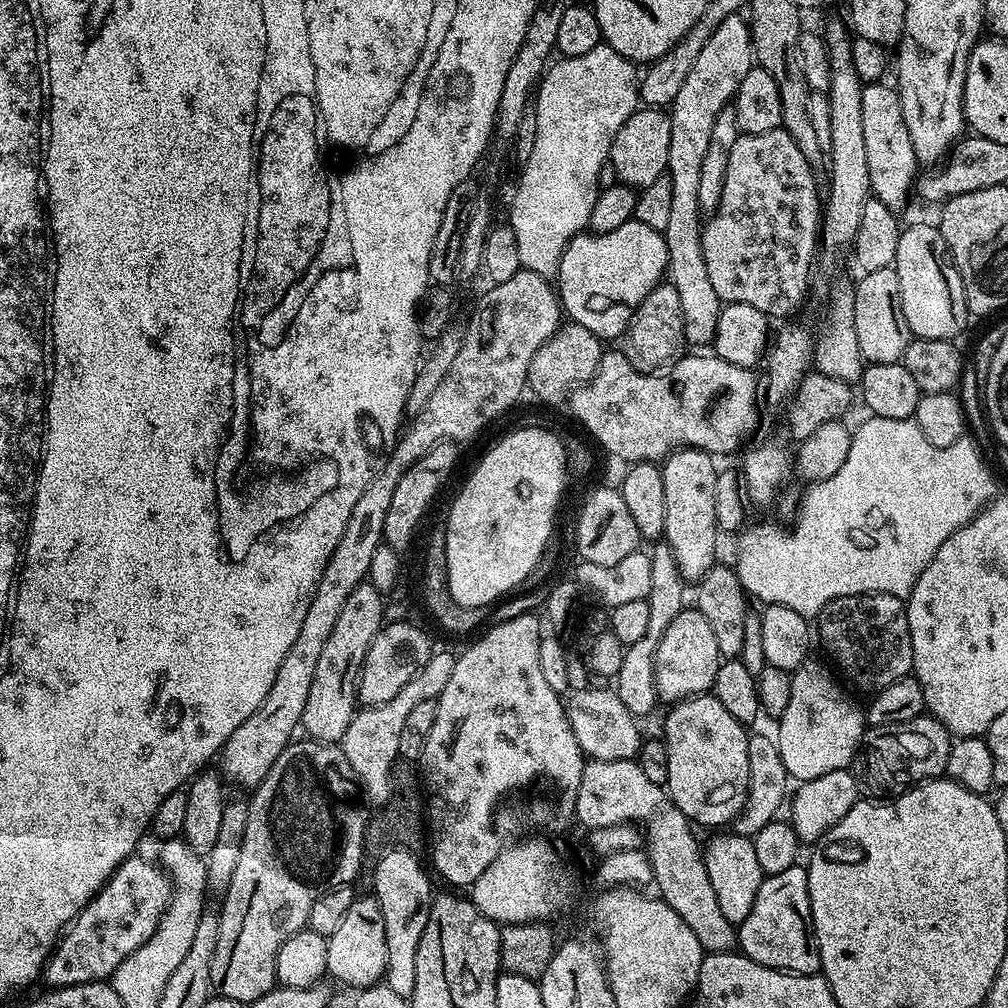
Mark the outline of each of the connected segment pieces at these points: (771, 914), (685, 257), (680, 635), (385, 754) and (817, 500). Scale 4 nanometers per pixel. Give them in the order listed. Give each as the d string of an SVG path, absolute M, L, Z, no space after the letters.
M797 862L782 870L782 874L765 876L762 886L758 890L758 898L754 898L754 906L750 914L738 926L738 948L745 956L767 968L776 968L779 972L795 972L798 976L815 976L820 972L820 956L814 951L814 933L812 930L812 911L810 910L810 894L808 893L808 869L803 863Z
M740 14L726 18L718 26L718 30L710 34L706 46L702 46L682 90L678 90L678 98L674 98L670 105L672 125L666 174L670 178L672 189L670 218L663 233L668 255L666 276L674 290L678 290L678 298L682 301L684 339L689 345L711 345L718 330L718 314L722 307L722 301L718 298L718 293L710 282L710 274L706 271L706 258L702 258L702 213L698 206L698 181L702 158L706 158L710 130L714 130L718 114L733 103L742 78L746 78L753 66L752 29L749 21Z
M695 606L685 607L684 611L666 626L662 642L656 651L656 694L661 701L679 702L689 696L707 693L712 688L718 674L722 657L718 650L717 639L706 618Z
M433 651L432 657L422 666L418 675L412 676L390 702L382 702L371 706L364 706L357 711L356 716L346 726L346 734L338 742L340 749L346 754L352 764L355 764L357 772L364 778L367 784L368 795L374 801L380 801L387 795L388 764L398 762L400 751L398 750L398 738L402 735L402 726L406 718L419 706L421 702L435 700L446 690L446 682L450 682L450 674L454 674L456 656L453 653Z
M869 415L867 419L865 424L860 424L857 428L855 426L852 432L850 454L846 454L846 462L842 462L842 466L838 466L838 470L834 470L830 478L817 480L807 485L808 489L805 490L804 497L800 500L800 513L796 516L796 525L789 532L783 532L780 528L771 528L768 524L756 524L753 528L745 527L735 537L735 540L737 539L735 572L745 593L749 597L757 596L762 602L761 605L790 606L790 610L798 610L798 614L802 614L805 618L816 618L831 600L837 600L843 596L861 596L867 592L877 592L906 598L914 590L918 578L922 578L922 570L926 570L934 554L938 554L938 546L942 546L942 542L946 542L950 534L954 534L962 526L969 524L997 495L996 480L992 477L992 472L988 469L988 464L984 461L979 446L971 440L971 435L964 435L958 442L954 442L954 446L939 448L930 446L930 442L926 442L922 430L918 430L915 419L899 420L873 415Z

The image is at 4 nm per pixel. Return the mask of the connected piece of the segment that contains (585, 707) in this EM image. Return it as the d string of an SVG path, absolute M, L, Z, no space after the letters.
M589 686L581 692L572 692L567 697L568 721L574 730L574 738L578 738L578 746L584 751L585 757L594 760L631 760L640 751L642 735L637 717L622 706L622 698L611 687L595 688Z

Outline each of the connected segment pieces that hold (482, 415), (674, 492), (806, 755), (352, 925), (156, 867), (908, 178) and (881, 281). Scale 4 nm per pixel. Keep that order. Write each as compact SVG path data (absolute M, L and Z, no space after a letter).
M521 268L520 272L514 274L514 278L508 279L507 282L492 284L489 292L477 302L472 317L466 320L462 350L458 350L450 370L446 370L446 378L442 378L430 402L426 402L426 410L413 417L409 423L412 425L409 428L407 425L391 445L392 453L389 454L384 469L381 472L379 469L366 486L366 490L362 490L362 498L358 498L354 514L350 514L350 522L346 522L342 538L334 554L330 554L330 562L326 562L323 580L340 580L340 572L344 572L344 576L356 576L356 580L361 584L365 583L370 570L370 558L374 558L374 550L384 539L386 510L390 510L390 498L394 498L394 486L398 486L402 474L406 474L406 470L410 470L410 466L418 462L418 458L422 458L422 454L426 454L426 450L430 450L435 444L474 439L491 420L498 419L507 408L514 407L516 399L526 392L528 371L534 354L538 354L541 346L559 330L562 323L560 297L557 289L548 284L551 284L549 277Z
M677 448L662 461L662 487L666 490L666 526L663 539L678 562L678 574L685 582L699 582L718 564L714 518L714 482L718 464L701 448Z
M809 658L796 667L790 682L790 703L775 725L774 739L782 766L786 766L789 777L796 782L848 768L851 760L853 763L857 759L860 740L866 731L865 709L861 705L859 708L840 689L841 681L832 677L833 669L825 664Z
M357 895L352 901L350 910L346 910L346 918L342 918L342 923L338 925L338 930L334 930L332 936L327 937L326 946L326 966L327 975L333 981L341 980L344 984L349 984L355 990L371 988L374 984L383 981L386 970L386 926L382 922L382 910L378 906L375 895Z
M140 855L129 856L116 867L98 895L61 935L42 973L52 988L85 984L91 980L107 981L121 962L130 958L130 954L158 930L160 919L172 903L174 889L168 873L159 863Z
M868 82L862 90L862 134L866 137L866 166L870 170L871 195L890 211L900 214L914 196L918 165L906 118L902 118L900 93L891 83Z
M895 267L866 272L859 278L854 284L854 334L858 334L858 350L868 364L901 363L906 346L914 337L902 314Z

